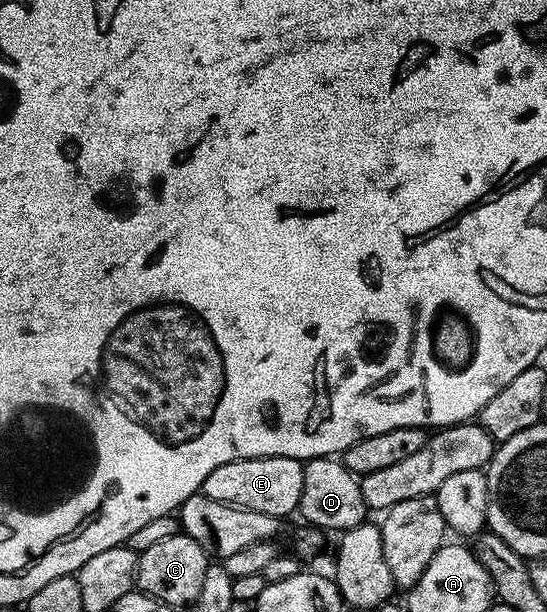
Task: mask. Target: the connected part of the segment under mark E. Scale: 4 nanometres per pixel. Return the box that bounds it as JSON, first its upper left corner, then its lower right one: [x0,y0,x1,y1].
[200,458,304,520]

